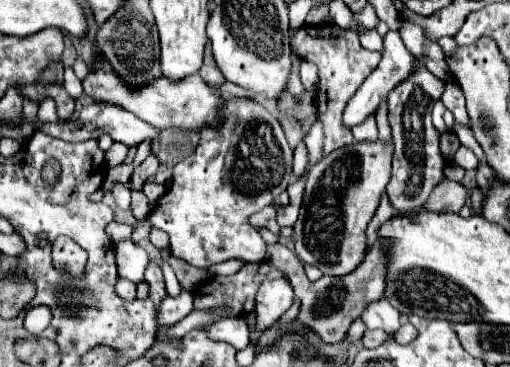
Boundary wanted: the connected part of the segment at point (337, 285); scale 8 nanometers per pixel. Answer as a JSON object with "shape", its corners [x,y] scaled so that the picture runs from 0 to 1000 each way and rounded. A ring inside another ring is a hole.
{"shape":[[[547,659],[524,670],[520,714],[531,714],[531,725],[543,725],[543,736],[555,736],[567,752],[582,817],[590,817],[586,877],[618,899],[641,937],[665,932],[680,910],[688,877],[708,861],[716,828],[727,817],[743,817],[755,796],[755,703],[751,703],[751,676],[743,670],[743,659],[735,659],[731,676],[720,687],[716,708],[688,747],[673,757],[633,752],[622,768],[606,768],[590,708],[563,670]]]}

